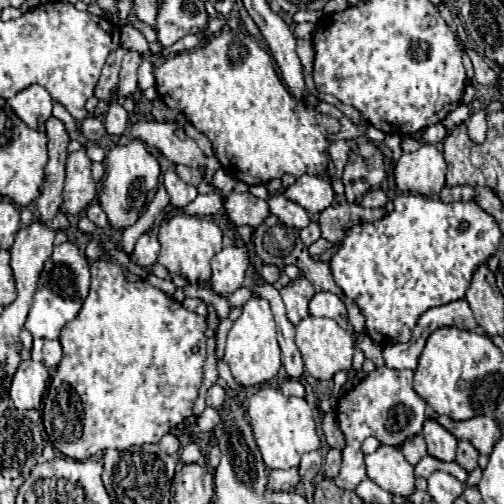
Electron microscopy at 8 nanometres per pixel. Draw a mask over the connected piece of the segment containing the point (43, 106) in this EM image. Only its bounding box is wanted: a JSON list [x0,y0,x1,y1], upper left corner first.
[8,85,52,129]

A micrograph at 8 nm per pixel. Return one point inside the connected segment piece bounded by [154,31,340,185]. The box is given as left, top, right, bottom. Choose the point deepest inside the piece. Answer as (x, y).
(228, 88)

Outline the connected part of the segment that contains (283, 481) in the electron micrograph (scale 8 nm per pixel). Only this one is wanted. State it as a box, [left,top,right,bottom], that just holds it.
[268,467,300,491]

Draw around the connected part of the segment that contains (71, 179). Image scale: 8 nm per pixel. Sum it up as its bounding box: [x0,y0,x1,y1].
[62,149,96,215]

